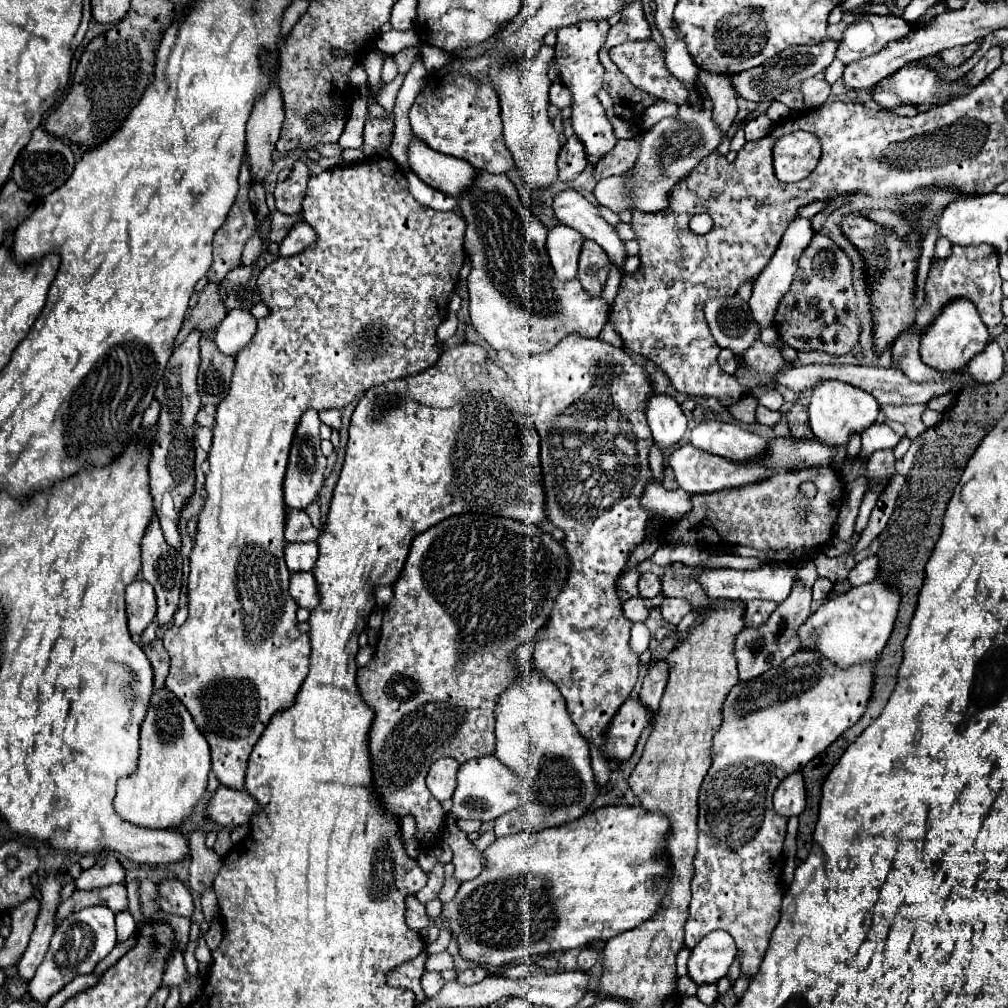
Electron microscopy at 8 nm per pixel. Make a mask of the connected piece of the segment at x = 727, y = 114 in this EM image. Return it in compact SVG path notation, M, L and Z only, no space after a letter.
M699 71L699 81L703 81L703 85L707 85L707 93L713 103L713 121L723 131L719 151L725 155L729 151L727 133L733 127L735 117L737 117L737 109L733 109L733 99L737 99L737 93L735 93L731 79L727 75Z

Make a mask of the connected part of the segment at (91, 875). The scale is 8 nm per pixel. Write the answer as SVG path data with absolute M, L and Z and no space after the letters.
M101 857L91 869L83 871L81 877L75 881L75 889L77 891L93 891L93 889L101 889L113 883L121 883L125 877L125 871L121 867L121 863L117 861L117 857Z

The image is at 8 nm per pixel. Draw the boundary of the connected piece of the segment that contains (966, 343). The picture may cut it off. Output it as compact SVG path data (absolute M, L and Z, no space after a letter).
M953 299L949 301L937 317L927 325L921 335L921 359L935 369L941 371L955 371L961 369L975 353L981 353L983 347L989 343L989 331L981 321L975 305L969 299Z

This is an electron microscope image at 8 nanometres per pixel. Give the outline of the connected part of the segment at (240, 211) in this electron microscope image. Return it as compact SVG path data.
M243 155L241 173L239 173L239 193L237 193L237 199L235 199L235 203L233 203L233 207L231 207L225 223L223 223L223 227L213 237L213 263L211 263L209 271L207 271L209 283L219 283L231 269L241 265L243 247L251 239L251 235L255 235L255 213L253 213L251 201L247 197L251 185L253 185L253 179L251 179L251 173L249 173L249 159L247 159L247 155Z

